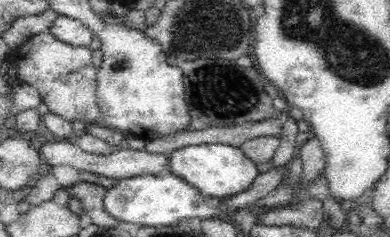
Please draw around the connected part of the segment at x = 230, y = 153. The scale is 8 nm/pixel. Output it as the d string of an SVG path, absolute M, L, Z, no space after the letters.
M197 144L185 146L167 155L169 172L187 181L207 198L223 199L223 196L233 196L250 188L251 182L258 176L254 161L243 155L239 147L225 144Z

